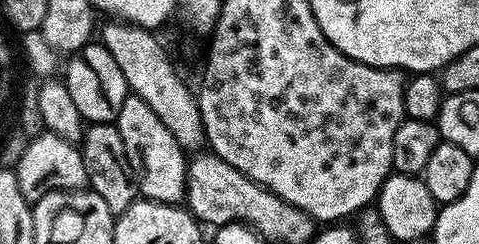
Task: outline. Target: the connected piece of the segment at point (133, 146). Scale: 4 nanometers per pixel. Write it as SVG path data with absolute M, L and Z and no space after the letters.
M128 96L118 113L116 123L120 139L127 152L134 179L138 184L139 195L152 202L163 202L169 206L177 206L186 197L186 164L187 151L176 144L176 136L164 128L160 116L144 104L144 100Z

